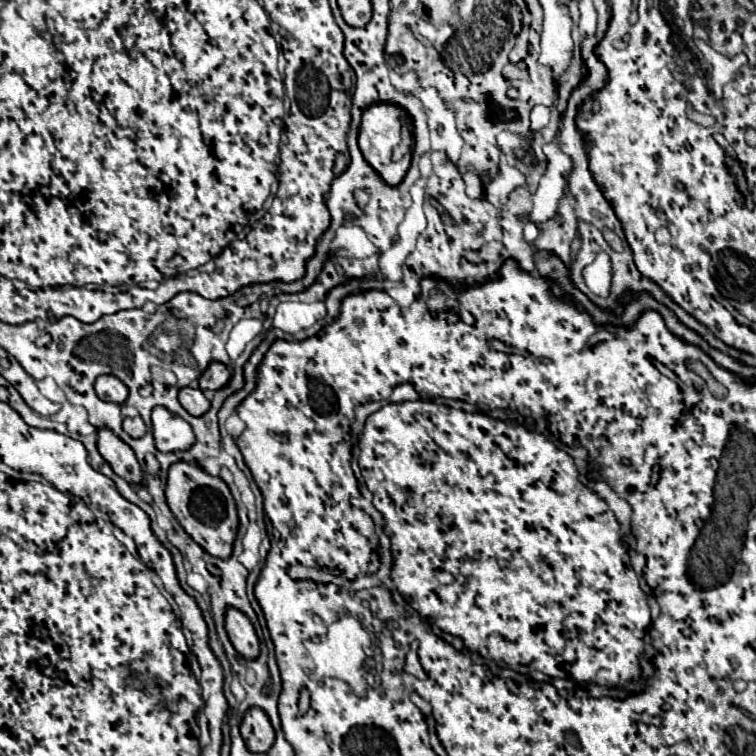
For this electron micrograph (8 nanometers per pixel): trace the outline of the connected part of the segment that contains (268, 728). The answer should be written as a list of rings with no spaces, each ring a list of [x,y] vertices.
[[[250,708],[240,724],[240,734],[250,752],[266,752],[274,744],[274,728],[260,708]]]

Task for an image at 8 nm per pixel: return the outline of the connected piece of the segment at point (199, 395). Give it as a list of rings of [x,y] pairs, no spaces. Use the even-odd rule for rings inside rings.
[[[190,386],[180,390],[180,404],[182,404],[184,410],[186,410],[188,414],[192,414],[192,416],[202,416],[202,414],[206,414],[206,410],[210,408],[210,402],[208,402],[208,398],[204,396],[204,392],[198,390],[198,388],[190,388]]]

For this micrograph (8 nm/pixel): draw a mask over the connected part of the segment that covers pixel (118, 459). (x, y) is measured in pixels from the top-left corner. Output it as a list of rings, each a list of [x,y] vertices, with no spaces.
[[[106,428],[98,432],[98,450],[120,478],[132,486],[142,486],[142,468],[134,452],[114,432]]]

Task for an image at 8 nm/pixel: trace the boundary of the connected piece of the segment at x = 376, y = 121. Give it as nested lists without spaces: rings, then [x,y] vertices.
[[[374,104],[374,106],[370,106],[362,116],[358,146],[360,146],[362,156],[366,158],[368,166],[384,182],[390,182],[390,186],[398,186],[398,182],[402,182],[402,178],[404,178],[404,174],[410,166],[410,158],[412,158],[410,150],[404,156],[394,156],[394,148],[398,148],[400,144],[406,144],[408,148],[414,144],[412,120],[408,118],[408,114],[404,110],[400,110],[398,106],[392,106],[392,104]]]

